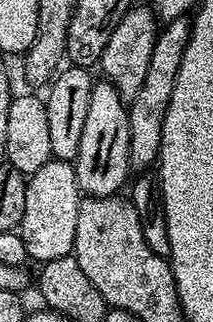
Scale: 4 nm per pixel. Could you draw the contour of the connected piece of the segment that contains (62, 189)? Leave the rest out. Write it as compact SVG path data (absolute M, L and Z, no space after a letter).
M50 160L39 172L28 175L27 204L19 233L30 259L37 264L59 260L72 254L75 244L75 224L79 224L79 208L83 195L77 183L77 168L73 162Z

